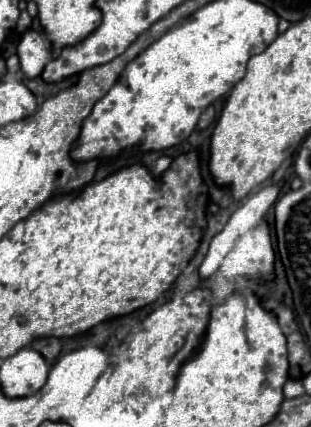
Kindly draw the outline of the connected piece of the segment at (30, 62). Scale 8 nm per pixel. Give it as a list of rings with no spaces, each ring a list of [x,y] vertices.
[[[25,30],[19,38],[17,56],[21,60],[21,70],[27,78],[37,78],[45,64],[51,60],[49,40],[45,34],[37,30]]]

